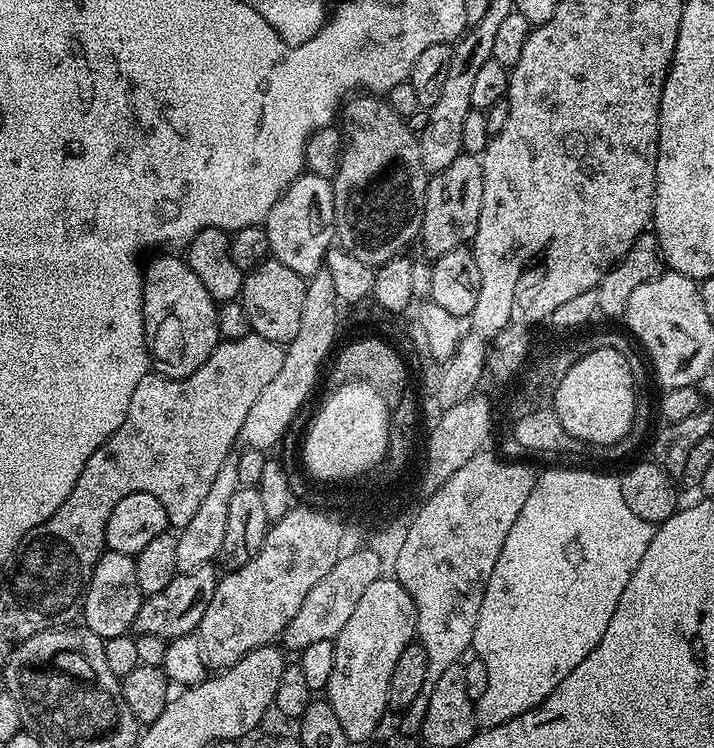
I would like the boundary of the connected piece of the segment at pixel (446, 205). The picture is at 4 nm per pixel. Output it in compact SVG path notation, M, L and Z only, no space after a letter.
M461 154L454 158L454 162L450 162L450 166L446 166L441 172L434 172L429 175L428 185L426 186L426 198L424 199L424 212L420 216L420 235L419 243L424 243L424 248L429 252L429 257L435 258L446 254L451 248L463 248L474 238L474 234L478 230L478 218L482 214L482 166L480 165L480 156L476 154Z

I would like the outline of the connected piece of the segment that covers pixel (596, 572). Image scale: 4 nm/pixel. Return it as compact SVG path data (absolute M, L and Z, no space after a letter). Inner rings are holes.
M552 468L549 472L541 471L537 475L536 485L530 490L530 498L526 498L522 514L514 518L514 526L510 526L510 534L506 534L502 554L498 554L498 562L494 562L472 639L472 648L475 655L485 663L488 677L485 694L474 701L476 722L481 729L493 728L538 707L547 696L553 695L563 685L566 674L570 674L574 666L582 662L582 658L595 653L598 642L602 642L602 634L606 634L606 626L610 626L610 618L614 618L614 610L618 606L618 598L622 598L622 590L626 590L626 582L630 582L634 570L638 570L638 562L642 562L642 554L646 554L646 546L650 546L653 531L654 526L650 522L638 518L638 514L626 506L626 498L622 498L620 482L615 475L612 477L604 472L587 472L584 468Z

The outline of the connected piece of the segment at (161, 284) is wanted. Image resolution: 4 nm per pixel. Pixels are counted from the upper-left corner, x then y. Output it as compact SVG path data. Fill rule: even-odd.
M156 254L149 264L143 265L144 273L144 336L148 340L148 355L151 363L154 365L155 371L162 376L170 376L174 380L181 380L183 376L194 374L194 370L198 370L198 366L202 366L202 362L206 362L206 358L210 358L210 354L216 349L216 345L220 343L220 331L218 330L218 318L216 317L217 301L206 290L206 286L202 286L202 282L198 278L198 274L194 274L194 270L190 270L187 259L176 256L160 256L164 254Z

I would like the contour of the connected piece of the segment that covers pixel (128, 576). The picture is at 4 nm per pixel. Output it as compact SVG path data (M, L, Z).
M105 550L94 566L92 577L88 580L88 587L84 589L83 627L94 630L94 634L101 636L104 641L125 635L135 625L141 603L135 559L126 554Z

